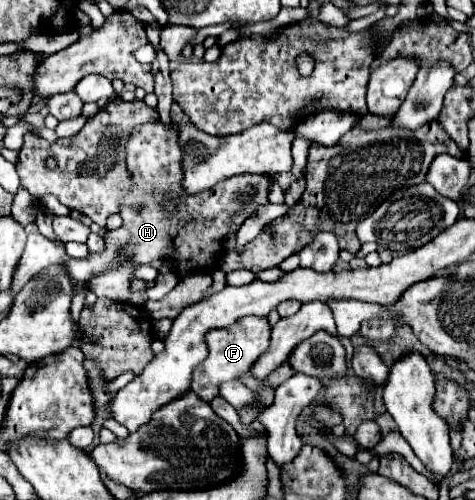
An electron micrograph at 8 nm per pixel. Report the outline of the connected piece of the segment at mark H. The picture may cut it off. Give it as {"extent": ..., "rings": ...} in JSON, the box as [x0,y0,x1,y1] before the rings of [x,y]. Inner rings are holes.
{"extent":[65,122,269,280],"rings":[[[161,122],[139,126],[131,132],[131,140],[127,142],[125,148],[127,148],[127,166],[133,174],[135,186],[131,194],[127,194],[119,204],[123,226],[117,230],[107,230],[103,234],[103,240],[105,240],[103,252],[89,252],[89,256],[85,258],[69,258],[65,262],[65,270],[71,276],[71,280],[87,280],[91,274],[99,274],[99,270],[105,270],[107,264],[113,264],[113,260],[117,260],[117,252],[121,250],[123,244],[131,246],[131,260],[135,260],[137,264],[149,264],[159,258],[171,258],[171,262],[175,264],[175,270],[213,270],[219,264],[219,258],[223,256],[219,252],[223,252],[223,238],[227,236],[227,232],[237,230],[243,224],[243,220],[255,210],[257,204],[267,202],[269,182],[265,174],[239,174],[239,176],[219,182],[213,190],[207,190],[207,192],[201,192],[189,198],[183,196],[181,192],[181,150],[179,150],[177,132],[173,126],[167,128]],[[175,196],[181,200],[181,208],[177,214],[169,216],[161,210],[161,202],[163,198],[175,198]]]}

